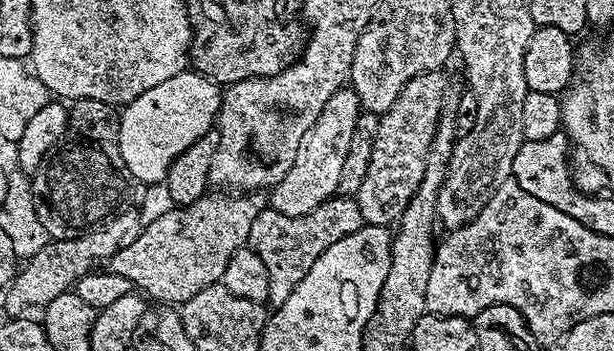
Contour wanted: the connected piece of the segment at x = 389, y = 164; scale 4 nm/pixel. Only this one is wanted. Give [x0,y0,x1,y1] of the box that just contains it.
[353,70,447,228]

